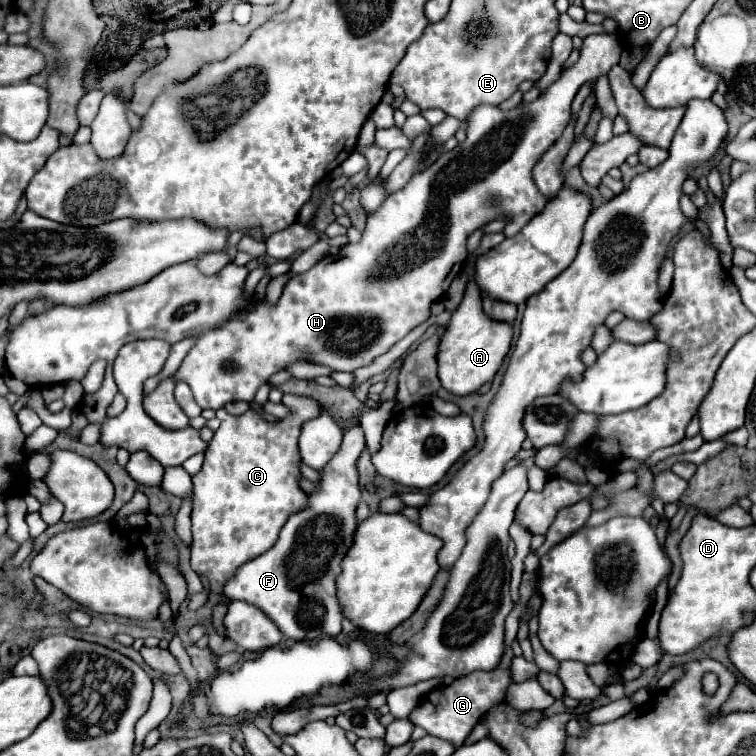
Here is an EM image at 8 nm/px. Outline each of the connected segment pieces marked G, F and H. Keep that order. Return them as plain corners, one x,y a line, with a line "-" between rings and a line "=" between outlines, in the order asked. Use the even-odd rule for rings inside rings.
524,572
522,581
519,587
520,600
514,604
512,612
508,614
506,618
506,624
504,624
504,644
506,644
506,652
498,664
498,668
490,670
490,672
470,672
468,676
462,676
458,680
454,680
452,684
448,686
442,686
442,688
436,688
432,692
428,692
424,696
424,700
410,712
410,722
414,722
416,726
422,726
428,734
432,736
438,736
442,740
448,740
452,742
454,746
462,746
466,736
472,732
472,728
478,724
478,720
492,708
492,706
498,706
504,702
504,696
506,696
506,690
508,686
512,684
512,676
510,676
510,664
512,664
512,642
516,640
516,632
518,632
518,622
520,622
520,616
526,608
526,604
530,600
537,575
=
354,426
344,434
334,458
320,470
316,490
308,494
308,506
290,516
268,552
246,562
224,586
224,597
258,606
278,624
286,638
322,640
326,636
338,636
342,630
342,606
338,604
334,580
342,572
342,556
346,556
354,542
354,528
358,526
356,506
360,502
360,484
356,460
362,450
364,432
360,426
=
602,33
588,36
588,38
584,38
584,44
582,44
582,50
580,50
578,62
576,62
572,68
564,70
564,72
560,74
560,78
546,90
546,94
538,96
534,102
530,102
530,104
518,104
516,108
512,108
512,110
508,110
508,112
502,112
502,110
498,110
496,106
478,106
478,108
468,116
468,128
466,128
468,138
466,138
462,144
458,144
452,152
442,152
436,162
432,162
432,164
426,166
424,170
416,172
416,174
412,176
412,180
410,180
402,190
394,192
394,194
382,204
382,208
380,208
378,212
374,212
372,216
368,216
368,224
366,224
366,228
364,228
364,232
362,232
362,240
360,240
358,244
350,244
350,242
348,242
348,244
338,252
338,256
324,256
324,258
322,258
314,268
310,268
308,272
296,274
296,276
284,286
284,292
282,292
280,300
278,300
276,304
270,304
270,302
266,302
266,300
254,302
254,306
250,304
250,306
248,306
248,312
246,312
244,282
246,282
246,278
248,278
248,274
250,274
250,270
248,270
246,266
236,266
234,262
230,262
230,264
224,266
218,274
214,274
214,276
204,276
204,274
198,272
194,260
192,260
192,262
182,262
182,264
174,264
174,266
162,270
158,276
150,278
146,284
140,284
138,288
128,288
126,292
120,292
120,294
116,292
114,296
104,296
102,300
96,300
94,304
86,304
86,308
70,308
70,306
62,306
62,304
60,304
60,306
52,306
50,310
42,312
40,316
26,316
24,322
20,322
18,326
14,326
14,328
8,332
5,365
14,378
26,382
28,386
34,386
34,384
44,384
44,386
48,386
48,382
50,382
50,384
64,384
66,380
82,380
82,378
86,376
86,372
88,372
88,366
90,366
94,360
104,358
104,360
108,362
108,368
106,368
100,390
94,392
94,394
86,394
86,396
82,398
82,412
86,414
88,422
99,423
101,426
99,443
106,444
106,446
116,444
116,446
120,446
120,448
126,448
128,452
146,450
146,452
148,452
150,456
154,456
164,468
166,468
166,466
182,466
182,462
188,460
190,456
194,456
194,454
198,454
198,452
206,452
208,444
200,438
200,432
198,432
198,430
190,428
188,416
184,414
175,400
174,389
178,380
184,380
184,382
192,388
194,398
196,398
196,402
198,402
202,408
218,410
218,408
222,408
226,402
236,402
236,400
252,402
254,396
256,396
256,390
258,390
262,384
268,384
268,380
270,380
272,374
284,370
286,366
290,366
290,364
294,364
294,362
298,362
298,360
312,362
312,364
322,364
322,366
328,366
330,370
336,370
336,372
338,372
338,370
340,370
340,372
354,372
354,370
360,368
360,366
372,364
372,360
374,360
376,356
388,352
388,350
390,350
398,340
402,340
410,330
414,330
416,326
420,326
424,320
430,318
430,306
432,306
432,302
436,302
436,300
450,288
450,282
452,282
454,276
460,272
460,266
464,266
464,262
466,262
466,258
468,258
466,240
468,240
468,236
470,236
476,228
480,228
480,226
484,226
484,224
488,224
488,222
492,222
492,220
505,217
507,214
511,219
508,219
503,232
506,238
510,238
510,236
516,236
538,212
542,212
542,210
546,208
546,204
548,204
550,200
544,198
544,196
540,194
540,190
536,188
536,184
534,184
534,180
532,180
532,168
534,168
536,160
562,136
564,128
568,126
568,122
570,122
570,104
572,104
576,92
580,90
580,86
586,84
586,82
590,82
590,80
596,80
598,76
608,74
610,68
619,63
621,53
622,43
617,35
-
184,338
196,338
196,344
192,346
192,350
188,352
188,356
184,358
177,372
173,376
161,381
156,390
154,390
150,396
144,398
144,406
142,406
142,384
144,384
144,380
150,378
150,376
156,376
156,374
162,370
162,366
164,366
164,362
166,362
166,358
168,358
168,352
170,352
170,344
180,342
180,340
184,340
-
226,360
234,360
236,366
238,366
238,370
226,372
226,370
222,368
222,362
226,362
-
116,386
118,386
118,390
126,396
128,406
126,406
126,410
124,410
120,416
110,418
106,416
106,410
108,406
112,404
114,396
116,396

